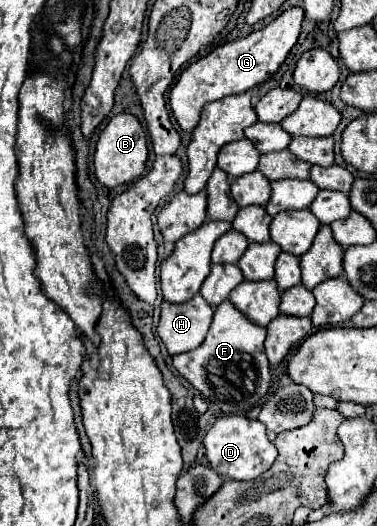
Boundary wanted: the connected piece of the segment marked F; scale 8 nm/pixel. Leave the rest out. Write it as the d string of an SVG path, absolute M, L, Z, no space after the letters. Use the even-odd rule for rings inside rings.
M226 300L216 306L206 340L186 354L176 354L174 368L224 414L246 414L252 406L262 402L270 388L270 364L264 352L264 340L266 328L254 326Z

